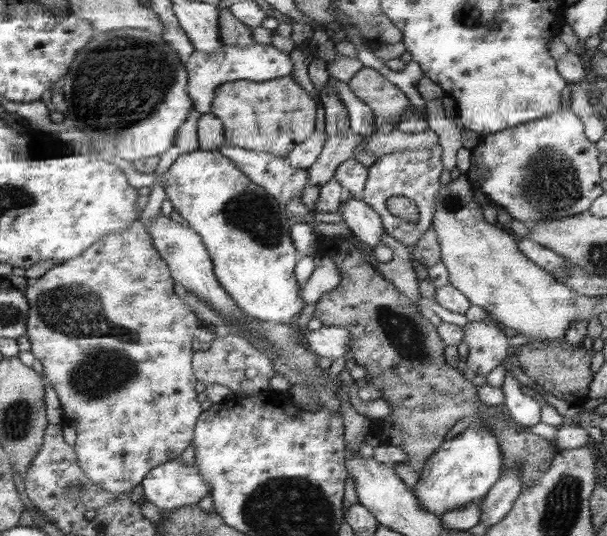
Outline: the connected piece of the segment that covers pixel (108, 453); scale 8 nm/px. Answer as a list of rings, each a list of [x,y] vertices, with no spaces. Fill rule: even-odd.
[[[138,219],[126,229],[108,234],[88,248],[81,256],[54,265],[48,273],[35,280],[27,287],[25,296],[29,301],[30,313],[27,321],[27,336],[31,339],[31,353],[41,362],[43,375],[50,381],[63,410],[63,423],[78,431],[78,440],[74,449],[78,455],[80,467],[98,485],[115,494],[130,492],[138,483],[144,481],[145,475],[154,467],[178,460],[186,451],[197,431],[197,424],[203,416],[203,404],[198,401],[198,380],[192,369],[192,355],[195,351],[195,337],[200,327],[199,317],[189,308],[185,299],[178,297],[174,291],[175,278],[170,266],[156,249],[155,242],[147,227]]]

